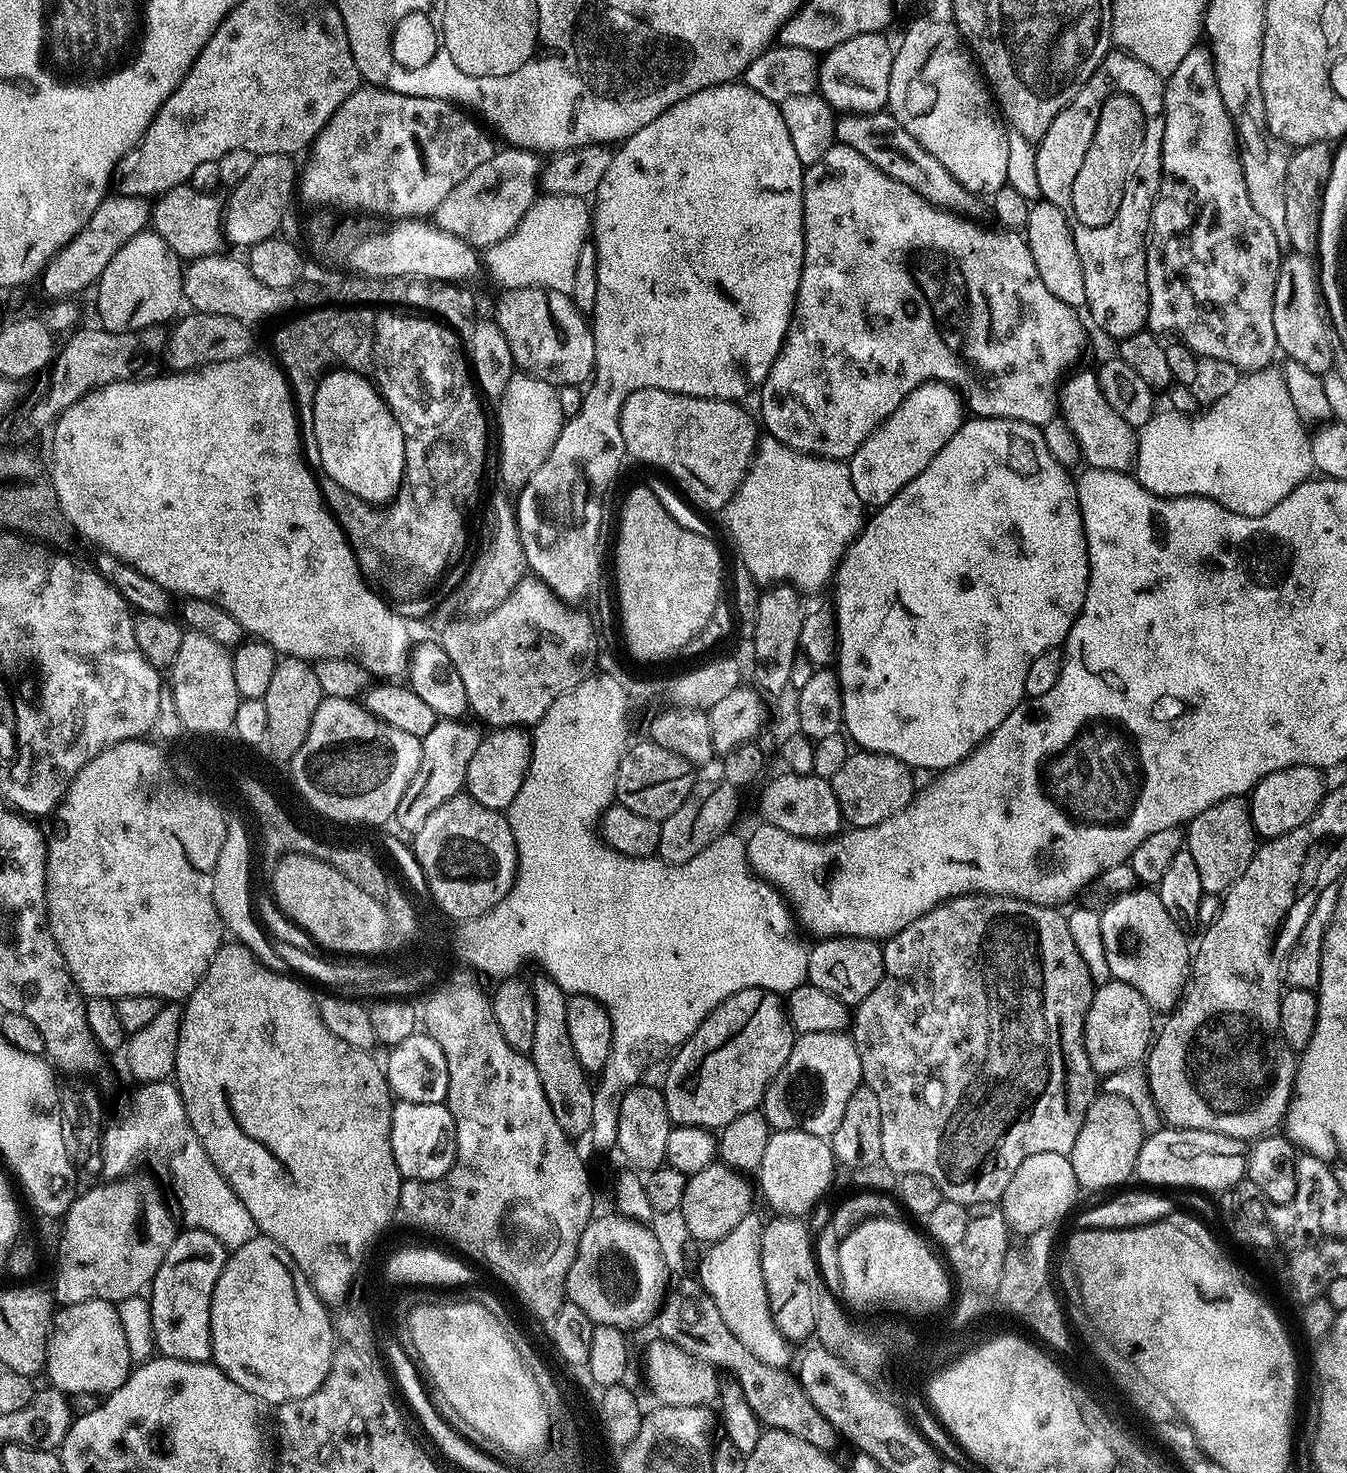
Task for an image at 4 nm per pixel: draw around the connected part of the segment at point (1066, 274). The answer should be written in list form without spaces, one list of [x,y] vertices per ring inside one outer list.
[[[1033,203],[1028,210],[1026,239],[1046,290],[1050,290],[1058,302],[1066,302],[1066,306],[1080,310],[1086,305],[1086,278],[1082,274],[1082,262],[1078,262],[1078,246],[1074,246],[1074,234],[1070,234],[1068,218],[1062,210],[1058,210],[1058,206]]]

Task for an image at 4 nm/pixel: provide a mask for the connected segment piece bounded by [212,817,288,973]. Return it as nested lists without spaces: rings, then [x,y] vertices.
[[[237,817],[226,820],[225,838],[220,852],[216,855],[215,868],[212,871],[212,897],[218,910],[221,923],[239,943],[248,948],[260,964],[271,972],[288,970],[284,959],[274,950],[273,941],[267,939],[250,912],[250,840],[247,823]]]

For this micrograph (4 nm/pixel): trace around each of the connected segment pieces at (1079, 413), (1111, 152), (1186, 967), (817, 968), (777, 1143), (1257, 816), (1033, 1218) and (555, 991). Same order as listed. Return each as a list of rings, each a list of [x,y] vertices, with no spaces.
[[[1095,371],[1082,372],[1065,381],[1058,398],[1058,408],[1062,419],[1074,430],[1080,443],[1080,455],[1091,467],[1115,472],[1128,472],[1136,463],[1137,429],[1126,422],[1126,418],[1114,411],[1100,390],[1100,382]]]
[[[1112,96],[1102,106],[1096,119],[1090,150],[1082,158],[1078,178],[1072,187],[1072,215],[1091,228],[1106,226],[1120,212],[1124,191],[1134,172],[1134,161],[1144,140],[1144,115],[1138,102],[1129,96]]]
[[[1140,886],[1123,896],[1115,897],[1100,912],[1102,922],[1102,946],[1106,946],[1106,962],[1110,962],[1113,980],[1121,980],[1138,992],[1153,1013],[1168,1014],[1179,1005],[1190,979],[1190,948],[1184,941],[1185,929],[1174,922],[1174,918],[1162,906],[1159,891]]]
[[[836,936],[823,939],[808,955],[807,983],[834,994],[843,1004],[855,1006],[863,1002],[866,994],[878,986],[884,977],[884,949],[877,941],[857,936]]]
[[[773,1131],[758,1165],[760,1188],[773,1208],[773,1213],[784,1218],[804,1218],[808,1211],[823,1198],[832,1184],[832,1175],[838,1161],[832,1155],[832,1145],[825,1137],[809,1132]]]
[[[1299,764],[1274,770],[1274,774],[1266,774],[1266,778],[1256,783],[1250,793],[1250,807],[1257,837],[1281,836],[1305,824],[1320,809],[1325,798],[1324,776],[1319,768]]]
[[[1030,1154],[1022,1166],[1010,1178],[1004,1195],[998,1203],[1004,1213],[1004,1222],[1013,1233],[1027,1234],[1034,1230],[1052,1228],[1055,1220],[1060,1220],[1072,1208],[1076,1200],[1078,1185],[1074,1178],[1071,1159],[1062,1154]]]
[[[547,978],[531,981],[534,1002],[534,1042],[530,1059],[538,1070],[538,1078],[542,1082],[542,1090],[550,1102],[550,1110],[554,1114],[554,1122],[562,1126],[562,1130],[570,1138],[577,1138],[591,1133],[594,1118],[593,1085],[588,1084],[589,1073],[578,1062],[578,1054],[574,1054],[574,1046],[570,1043],[570,1029],[566,1026],[566,1006],[568,996],[559,985]]]

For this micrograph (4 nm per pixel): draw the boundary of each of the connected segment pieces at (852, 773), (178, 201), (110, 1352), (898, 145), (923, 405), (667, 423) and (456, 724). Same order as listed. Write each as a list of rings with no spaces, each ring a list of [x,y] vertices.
[[[856,750],[848,755],[846,762],[842,762],[842,770],[831,776],[830,783],[841,817],[851,827],[869,828],[900,812],[912,800],[912,776],[913,769],[898,758],[887,756],[884,752]]]
[[[190,186],[169,188],[150,212],[150,224],[167,240],[173,252],[185,261],[200,260],[205,256],[215,256],[221,251],[220,243],[226,236],[222,231],[222,204],[212,194],[195,192]]]
[[[87,1300],[86,1302],[78,1302],[77,1304],[65,1304],[55,1313],[52,1322],[52,1335],[48,1338],[48,1362],[46,1365],[46,1376],[49,1376],[51,1387],[65,1393],[81,1392],[84,1396],[97,1396],[103,1398],[108,1396],[114,1390],[118,1390],[128,1381],[128,1375],[132,1373],[134,1361],[132,1361],[132,1348],[128,1345],[128,1332],[124,1329],[124,1320],[120,1317],[120,1312],[115,1303],[111,1300]]]
[[[891,111],[841,115],[836,121],[836,140],[858,150],[858,154],[862,154],[866,162],[878,166],[882,174],[902,182],[902,186],[910,186],[914,194],[918,194],[936,208],[964,214],[962,212],[966,211],[974,200],[973,193],[961,188],[954,176],[892,117]]]
[[[947,382],[920,384],[872,431],[856,448],[856,453],[847,461],[854,491],[869,509],[878,510],[890,498],[894,498],[954,438],[966,419],[966,404],[955,387]]]
[[[639,388],[620,407],[625,453],[669,472],[702,511],[719,513],[743,482],[758,447],[757,421],[740,407],[731,400]]]
[[[460,718],[437,719],[434,730],[422,737],[422,758],[418,762],[418,774],[414,774],[410,786],[406,786],[406,794],[402,794],[402,802],[398,802],[397,817],[429,816],[438,810],[438,806],[442,806],[442,802],[461,795],[468,779],[468,763],[470,758],[474,758],[474,750],[478,750],[482,739],[482,732],[464,722]]]

